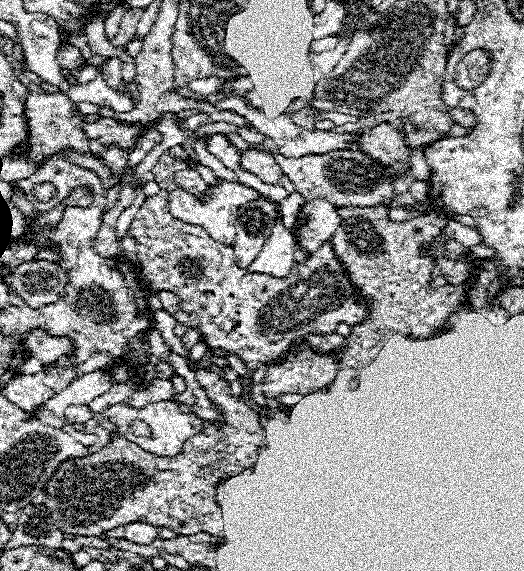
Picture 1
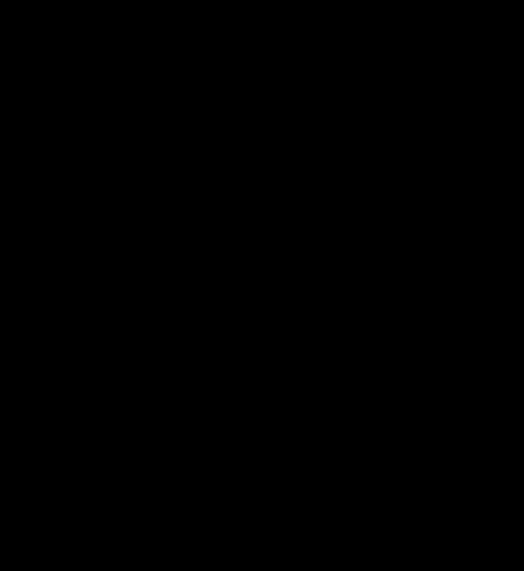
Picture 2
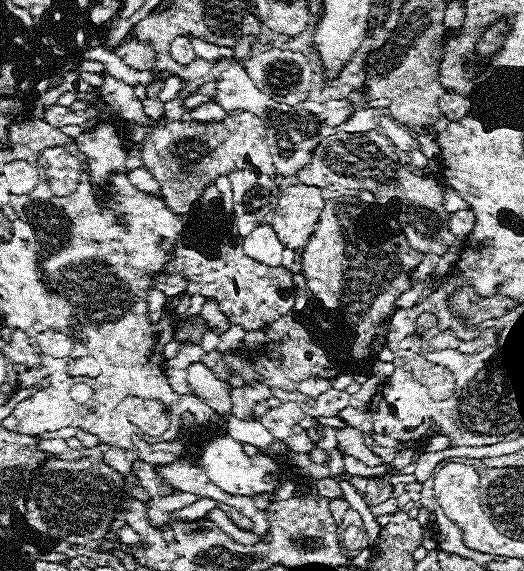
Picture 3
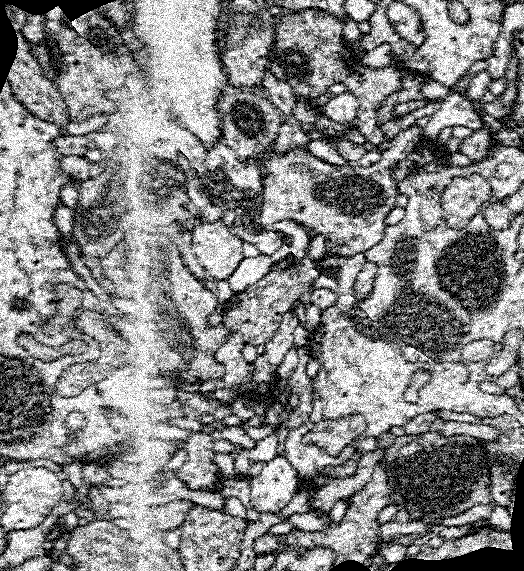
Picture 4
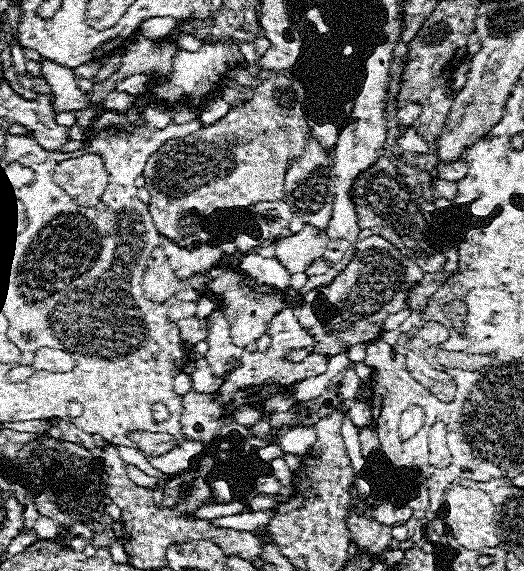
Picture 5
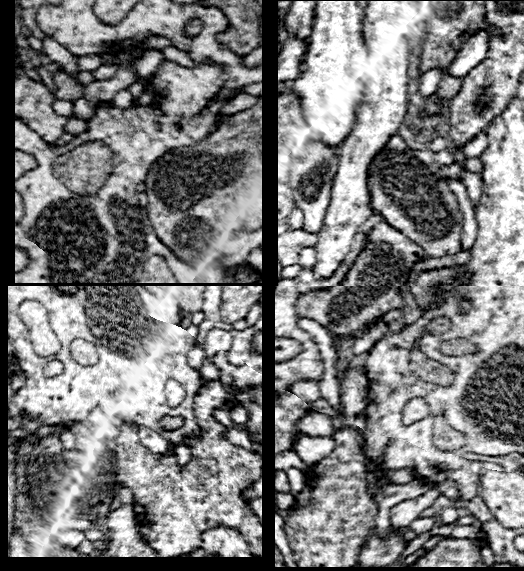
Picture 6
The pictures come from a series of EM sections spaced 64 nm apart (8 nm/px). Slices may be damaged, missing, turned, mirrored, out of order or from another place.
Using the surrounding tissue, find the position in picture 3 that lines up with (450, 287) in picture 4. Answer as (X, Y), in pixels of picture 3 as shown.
(59, 248)

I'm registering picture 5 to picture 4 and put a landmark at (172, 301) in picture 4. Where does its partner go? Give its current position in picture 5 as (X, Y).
(356, 287)

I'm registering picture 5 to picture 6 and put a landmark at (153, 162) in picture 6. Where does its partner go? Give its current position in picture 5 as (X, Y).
(150, 155)

